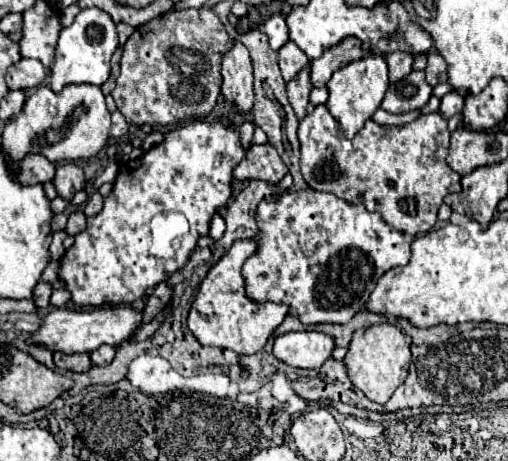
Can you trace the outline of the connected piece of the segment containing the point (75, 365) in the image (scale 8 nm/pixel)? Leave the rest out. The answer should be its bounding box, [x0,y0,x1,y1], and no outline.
[53,352,91,372]

